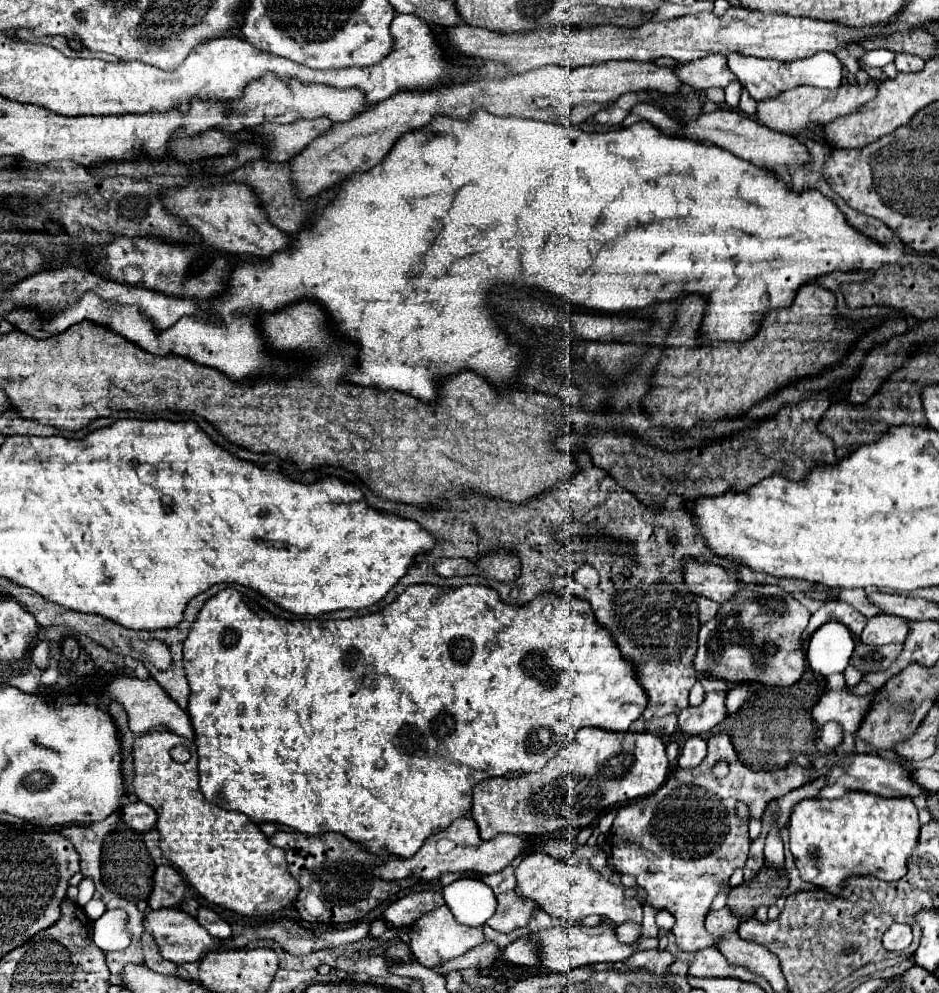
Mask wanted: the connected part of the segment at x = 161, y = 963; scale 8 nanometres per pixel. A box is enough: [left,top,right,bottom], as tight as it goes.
[142,933,178,975]

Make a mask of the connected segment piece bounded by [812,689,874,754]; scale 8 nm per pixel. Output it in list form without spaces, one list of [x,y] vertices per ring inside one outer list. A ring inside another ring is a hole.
[[[848,689],[828,691],[812,711],[812,719],[822,727],[828,721],[836,721],[844,727],[844,741],[835,749],[837,754],[854,753],[854,735],[870,711],[874,695],[854,695]]]

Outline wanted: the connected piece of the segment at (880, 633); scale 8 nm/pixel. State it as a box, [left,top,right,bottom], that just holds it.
[860,615,908,647]

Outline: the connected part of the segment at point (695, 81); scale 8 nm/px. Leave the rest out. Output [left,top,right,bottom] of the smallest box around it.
[678,55,738,89]

